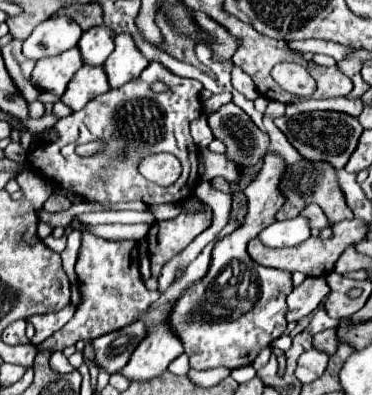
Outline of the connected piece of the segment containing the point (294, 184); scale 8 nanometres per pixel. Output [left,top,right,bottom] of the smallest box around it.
[281,160,353,226]

